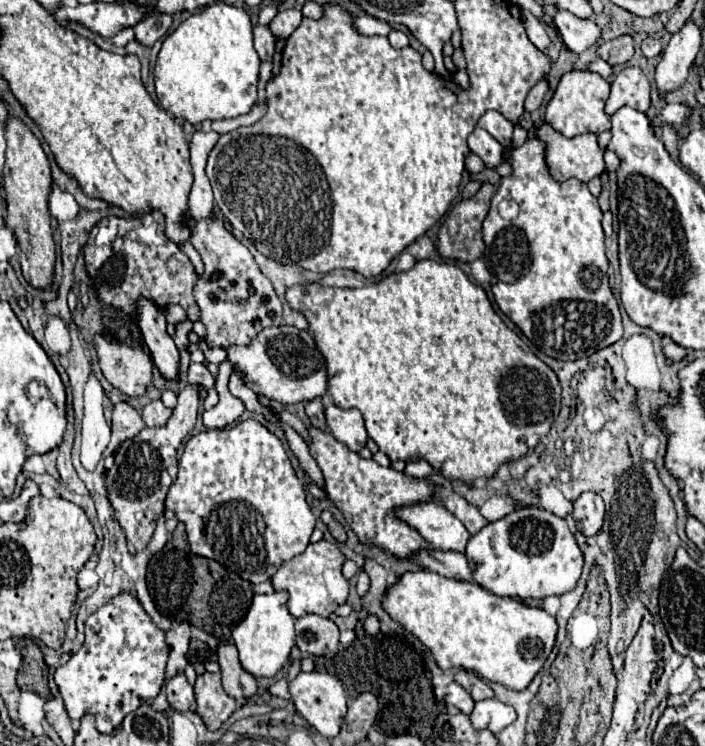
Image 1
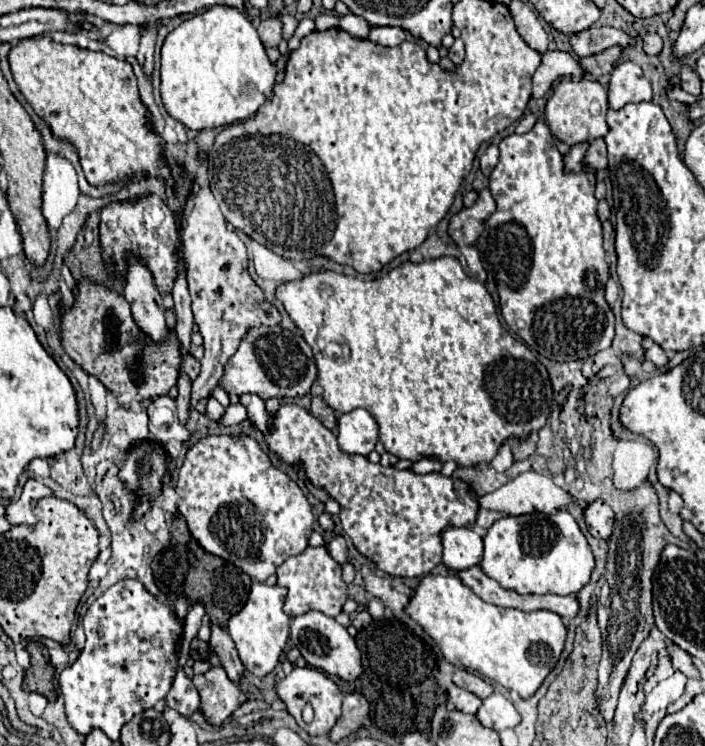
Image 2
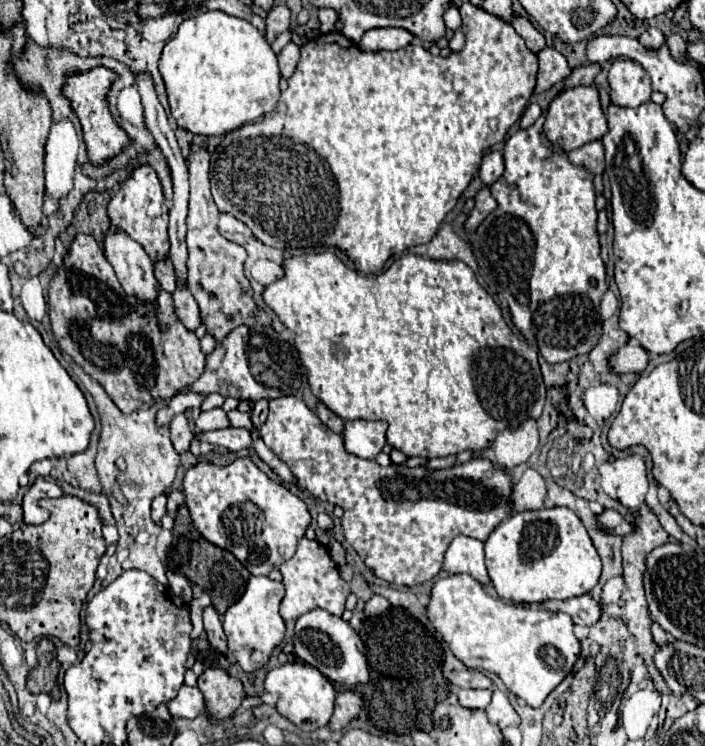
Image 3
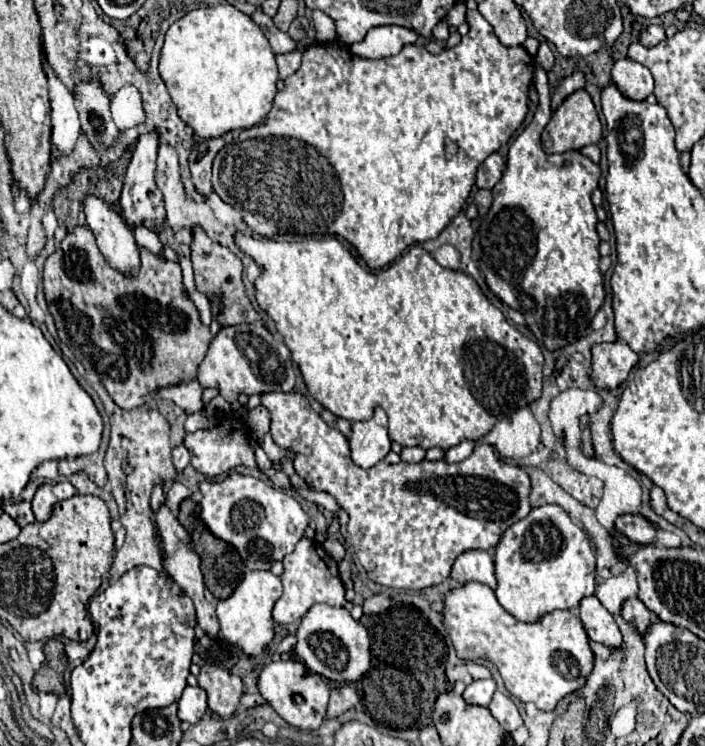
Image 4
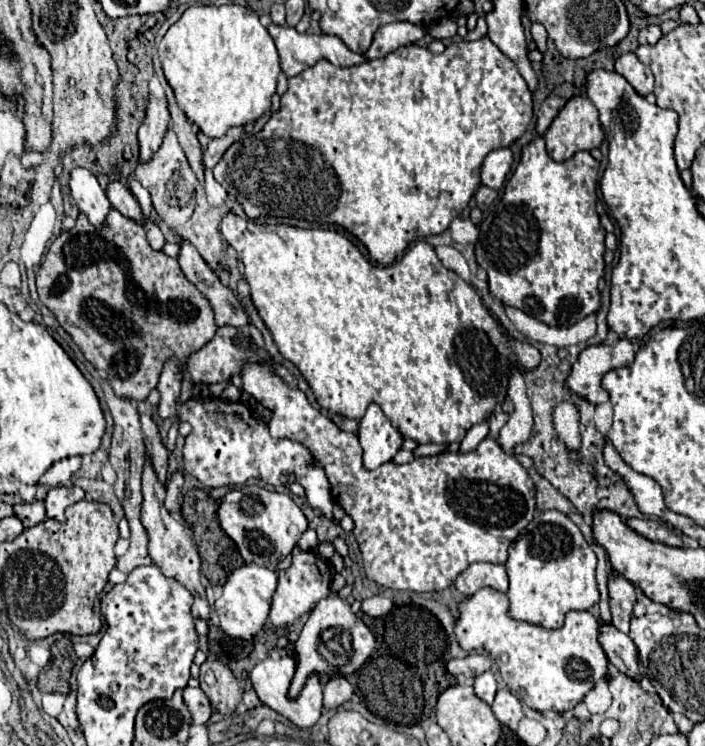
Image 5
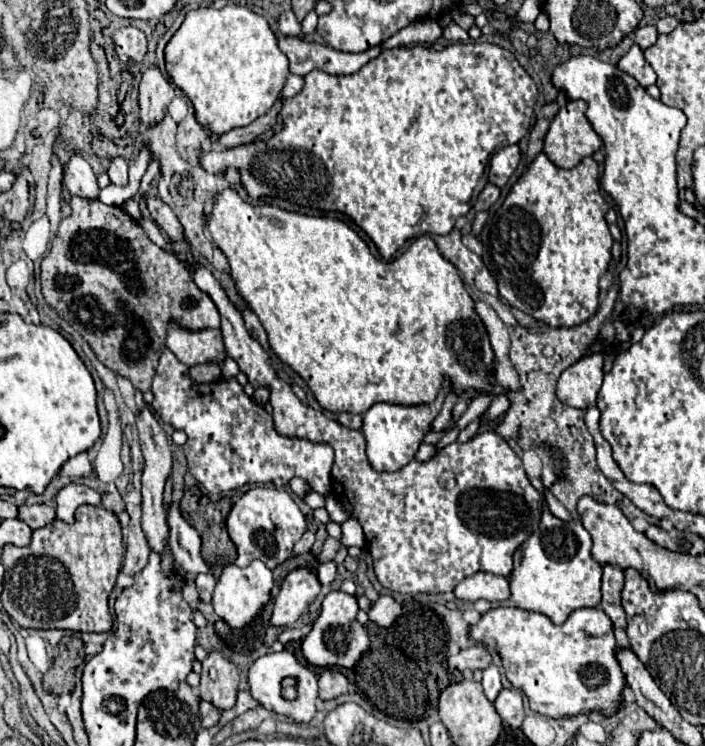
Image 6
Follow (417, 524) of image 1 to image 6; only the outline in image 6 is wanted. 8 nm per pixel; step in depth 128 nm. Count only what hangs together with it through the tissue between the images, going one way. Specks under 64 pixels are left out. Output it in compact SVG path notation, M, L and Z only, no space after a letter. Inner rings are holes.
M476 572L474 576L464 578L454 588L456 598L460 600L478 600L484 598L488 602L506 602L508 600L508 580L504 576L496 576L490 572Z

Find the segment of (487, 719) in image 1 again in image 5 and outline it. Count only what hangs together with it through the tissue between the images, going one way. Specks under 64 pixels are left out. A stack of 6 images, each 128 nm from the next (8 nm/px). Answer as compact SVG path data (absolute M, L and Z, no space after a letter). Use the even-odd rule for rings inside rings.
M498 690L496 700L492 704L492 712L496 714L498 722L502 726L508 726L510 730L518 728L518 722L522 720L522 704L510 690Z

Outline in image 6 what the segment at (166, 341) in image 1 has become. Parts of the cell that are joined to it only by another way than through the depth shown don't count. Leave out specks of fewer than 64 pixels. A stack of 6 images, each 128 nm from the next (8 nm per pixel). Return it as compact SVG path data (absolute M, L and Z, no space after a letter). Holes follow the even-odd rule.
M80 154L70 156L64 170L64 186L68 188L70 196L96 200L100 194L100 188L96 184L96 174L92 172L86 158L82 158Z

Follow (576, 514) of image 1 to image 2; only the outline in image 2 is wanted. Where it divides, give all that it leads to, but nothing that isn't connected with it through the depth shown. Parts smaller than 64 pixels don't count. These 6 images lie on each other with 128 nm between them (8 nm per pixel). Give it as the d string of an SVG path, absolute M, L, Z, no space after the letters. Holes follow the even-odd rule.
M594 500L586 506L584 510L584 518L588 524L588 532L594 538L602 538L606 540L612 534L612 526L614 526L614 512L612 508L604 502L604 500Z

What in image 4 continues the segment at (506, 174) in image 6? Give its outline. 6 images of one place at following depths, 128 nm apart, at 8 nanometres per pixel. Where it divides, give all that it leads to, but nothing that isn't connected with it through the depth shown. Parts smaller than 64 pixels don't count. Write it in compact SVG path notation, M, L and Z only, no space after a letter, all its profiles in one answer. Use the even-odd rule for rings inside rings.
M498 152L490 154L490 156L482 162L482 166L478 168L476 186L478 186L478 188L488 188L488 190L492 190L494 184L502 178L504 164L506 164L506 162L504 162L504 158L502 158Z

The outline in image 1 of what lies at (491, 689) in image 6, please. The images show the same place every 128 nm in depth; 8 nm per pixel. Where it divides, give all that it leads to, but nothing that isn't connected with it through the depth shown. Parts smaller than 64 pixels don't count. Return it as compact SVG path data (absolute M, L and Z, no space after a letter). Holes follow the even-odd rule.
M450 682L446 686L436 686L434 688L434 696L436 696L438 702L454 704L462 714L470 714L472 708L474 708L472 696L468 696L468 692L456 682Z

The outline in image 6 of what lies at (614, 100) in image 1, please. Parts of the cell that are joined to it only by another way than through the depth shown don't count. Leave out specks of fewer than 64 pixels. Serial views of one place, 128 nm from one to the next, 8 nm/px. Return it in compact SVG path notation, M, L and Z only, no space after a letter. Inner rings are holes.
M634 44L634 46L620 58L618 68L624 70L626 74L630 74L632 78L636 78L642 88L648 88L648 86L656 84L656 72L654 72L652 66L644 60L644 54L642 54L642 50L640 50L638 44Z

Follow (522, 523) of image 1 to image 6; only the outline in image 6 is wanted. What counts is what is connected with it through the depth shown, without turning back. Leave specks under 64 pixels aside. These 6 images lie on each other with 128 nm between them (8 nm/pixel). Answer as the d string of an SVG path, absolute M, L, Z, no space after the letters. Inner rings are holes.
M544 502L538 530L514 552L510 598L506 604L528 612L540 612L554 624L562 624L578 608L598 606L602 596L602 566L594 562L590 548L592 540L582 522L558 520Z

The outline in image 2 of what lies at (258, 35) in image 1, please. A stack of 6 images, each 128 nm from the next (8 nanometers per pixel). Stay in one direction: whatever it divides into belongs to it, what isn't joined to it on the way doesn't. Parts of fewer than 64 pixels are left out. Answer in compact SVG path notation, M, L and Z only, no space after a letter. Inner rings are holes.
M276 18L262 20L260 26L258 26L258 34L260 34L260 40L262 40L264 48L278 46L280 40L282 40L282 24L280 24L280 20L276 20Z

